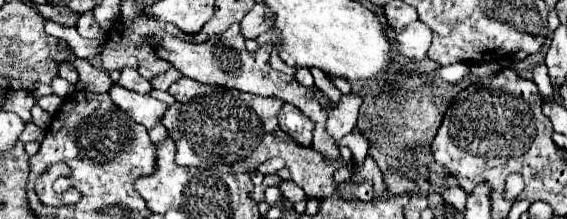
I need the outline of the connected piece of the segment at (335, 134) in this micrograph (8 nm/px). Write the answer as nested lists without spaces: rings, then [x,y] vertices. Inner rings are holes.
[[[326,94],[320,98],[320,106],[328,112],[328,122],[326,122],[326,132],[334,138],[340,140],[342,136],[350,134],[352,128],[356,126],[358,110],[362,106],[362,98],[356,94],[344,94],[336,104],[330,102]]]

